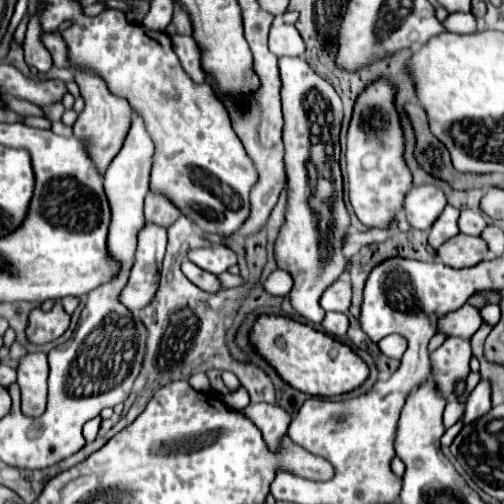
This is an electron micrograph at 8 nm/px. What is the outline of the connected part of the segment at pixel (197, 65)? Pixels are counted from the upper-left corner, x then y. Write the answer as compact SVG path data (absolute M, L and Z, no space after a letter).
M177 35L171 39L173 41L173 49L181 61L183 71L195 81L195 83L203 83L205 81L205 71L201 67L201 53L197 49L197 43L193 37L183 37Z

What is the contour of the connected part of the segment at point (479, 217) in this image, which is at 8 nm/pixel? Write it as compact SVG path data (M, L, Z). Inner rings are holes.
M461 211L459 217L459 231L465 235L481 235L481 231L487 227L487 221L481 211Z

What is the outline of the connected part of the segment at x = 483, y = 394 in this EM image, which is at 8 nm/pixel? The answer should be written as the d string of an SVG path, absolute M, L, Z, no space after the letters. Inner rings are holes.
M487 379L479 381L479 385L469 393L467 405L465 405L465 415L463 423L479 419L483 413L491 409L491 383Z

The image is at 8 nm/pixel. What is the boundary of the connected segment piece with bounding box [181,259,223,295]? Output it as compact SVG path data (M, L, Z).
M189 259L183 261L181 271L185 273L185 277L187 277L193 285L197 285L199 289L203 289L203 291L207 291L207 293L211 293L211 295L215 295L217 291L223 289L223 287L221 287L221 281L219 281L217 275L199 269L199 267L197 267L195 263L191 263Z

